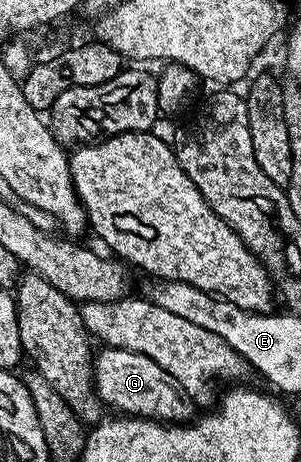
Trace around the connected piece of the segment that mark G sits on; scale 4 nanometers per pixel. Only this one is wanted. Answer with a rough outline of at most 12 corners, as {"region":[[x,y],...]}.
{"region":[[106,347],[98,400],[122,415],[186,423],[195,402],[160,363]]}

